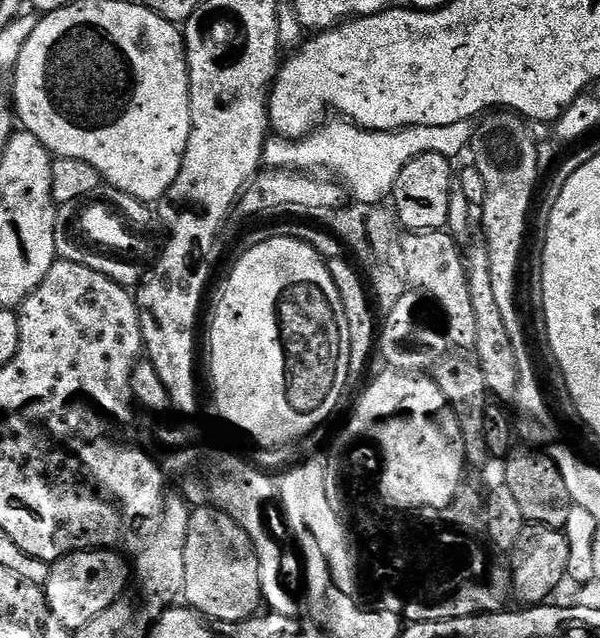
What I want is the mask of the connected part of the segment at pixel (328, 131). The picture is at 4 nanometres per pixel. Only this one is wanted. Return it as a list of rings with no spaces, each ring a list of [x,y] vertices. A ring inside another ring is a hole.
[[[469,117],[441,127],[409,125],[402,129],[376,131],[360,128],[345,119],[334,120],[338,121],[323,122],[301,138],[289,139],[277,135],[267,138],[263,164],[274,169],[330,171],[332,173],[329,174],[336,176],[355,200],[369,205],[381,204],[393,194],[400,171],[416,155],[436,153],[456,159],[473,144],[480,123],[479,118]]]

